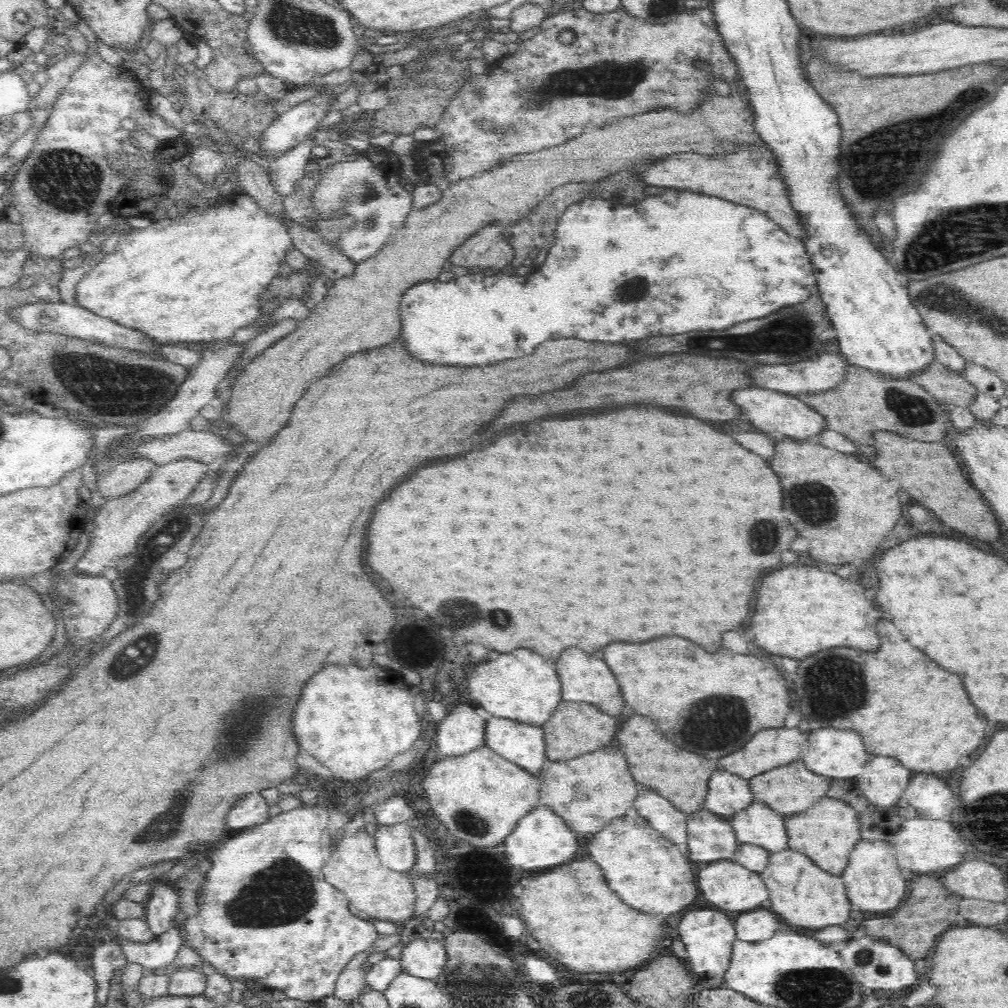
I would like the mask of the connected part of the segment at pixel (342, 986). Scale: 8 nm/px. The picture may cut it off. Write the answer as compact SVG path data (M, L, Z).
M362 952L356 954L351 962L345 966L345 969L339 974L334 996L346 1002L352 1002L360 997L360 992L366 986L366 964L368 964L369 954Z

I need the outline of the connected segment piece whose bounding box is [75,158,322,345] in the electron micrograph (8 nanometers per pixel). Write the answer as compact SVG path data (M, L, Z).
M316 159L308 160L308 166L306 166L306 174L302 176L300 182L296 182L295 192L288 194L288 196L282 196L284 204L284 214L282 216L272 216L265 210L262 210L260 204L256 203L252 198L238 198L238 200L232 200L226 202L226 205L216 206L209 208L206 212L196 211L194 208L191 209L184 216L177 215L172 217L170 220L157 220L151 221L151 223L143 229L132 229L130 232L120 236L116 248L106 256L102 257L94 267L88 271L83 279L76 285L76 304L82 308L86 308L104 318L109 318L126 328L134 328L134 330L142 330L144 334L148 334L148 338L154 338L156 342L160 344L174 344L176 342L204 342L204 345L211 343L218 343L225 339L230 339L238 328L244 328L255 322L260 316L261 304L263 298L261 294L269 287L270 281L279 273L280 262L284 261L288 252L295 251L292 239L287 233L287 226L290 221L292 223L302 223L306 227L313 228L318 221L321 221L317 215L317 212L310 204L310 195L313 193L317 182L319 181L319 172L322 166L317 163Z

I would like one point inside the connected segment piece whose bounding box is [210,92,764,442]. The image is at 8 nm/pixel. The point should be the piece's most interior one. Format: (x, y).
(359, 312)

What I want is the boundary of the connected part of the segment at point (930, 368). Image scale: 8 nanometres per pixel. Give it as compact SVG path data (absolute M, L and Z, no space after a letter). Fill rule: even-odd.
M936 361L931 362L920 372L910 375L909 379L927 390L935 401L939 401L946 407L967 408L980 394L979 390L960 372L950 370Z

